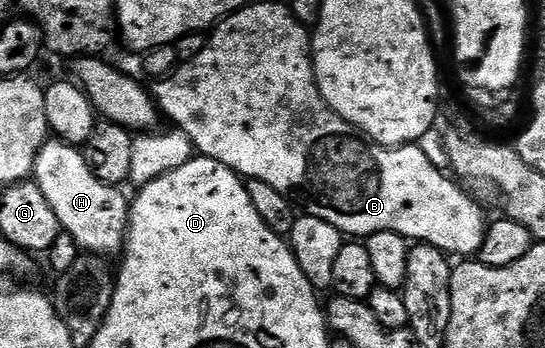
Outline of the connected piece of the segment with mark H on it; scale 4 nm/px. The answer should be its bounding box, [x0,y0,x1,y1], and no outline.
[32,139,130,255]

